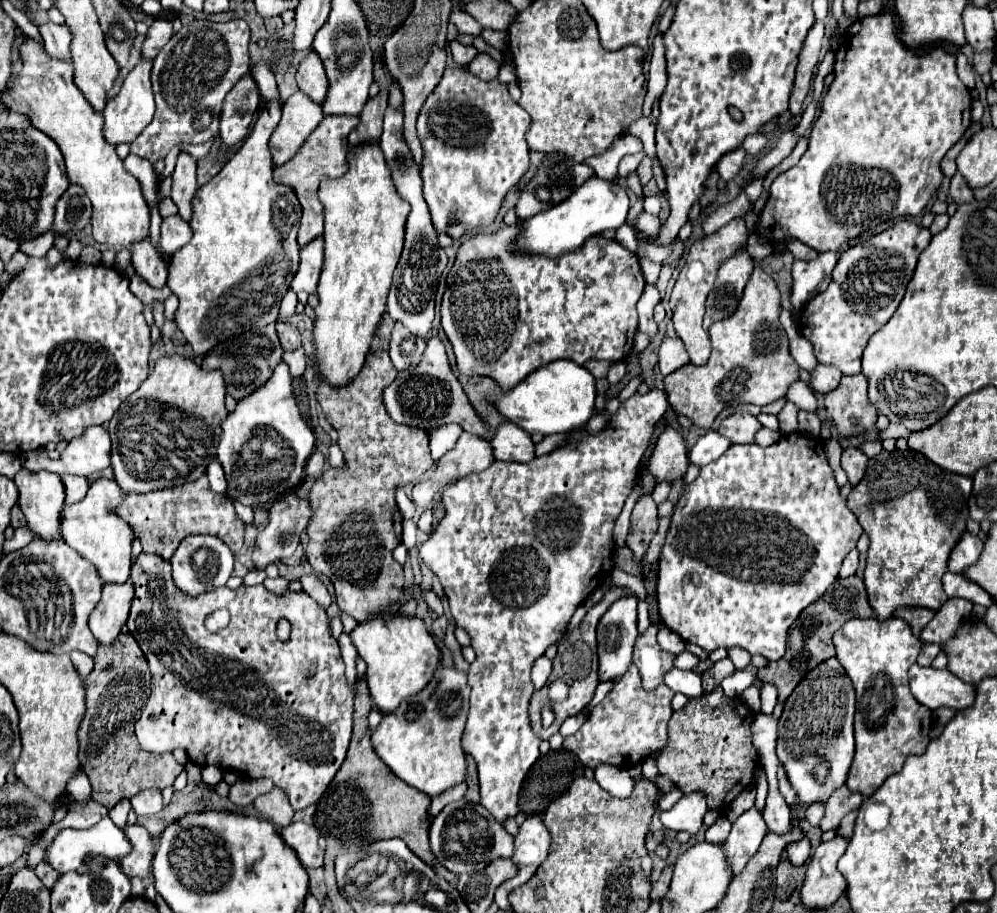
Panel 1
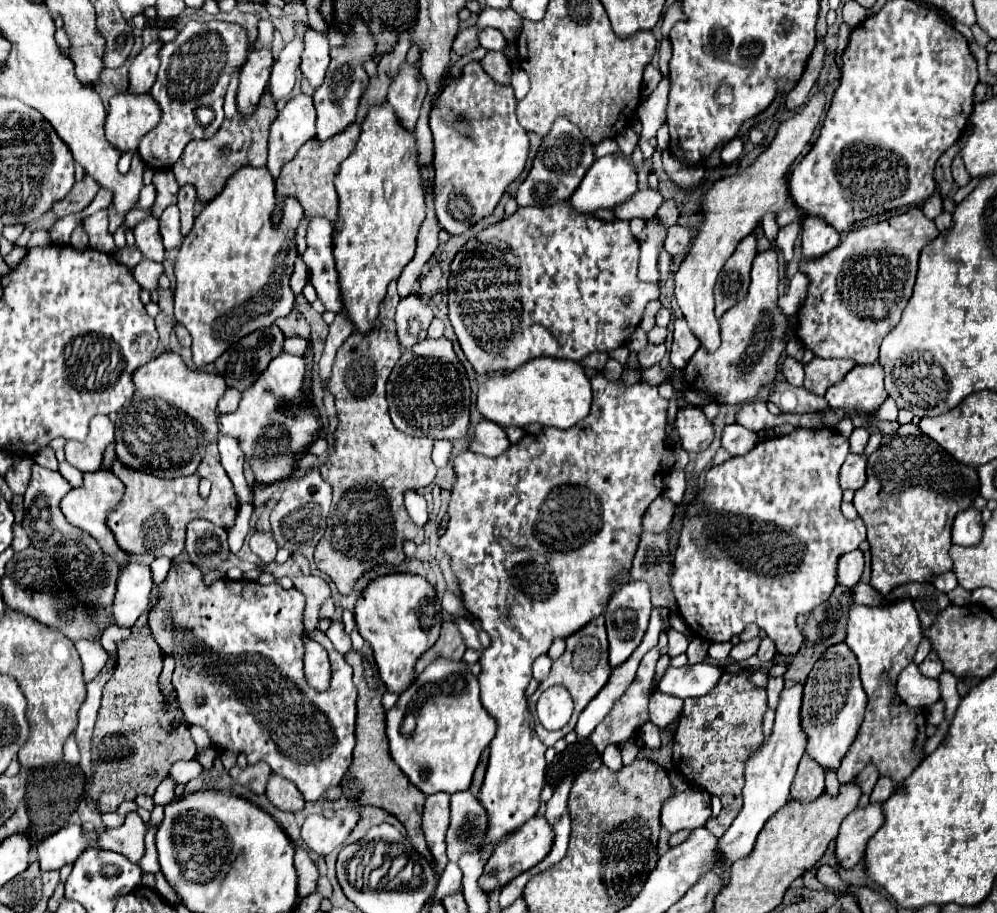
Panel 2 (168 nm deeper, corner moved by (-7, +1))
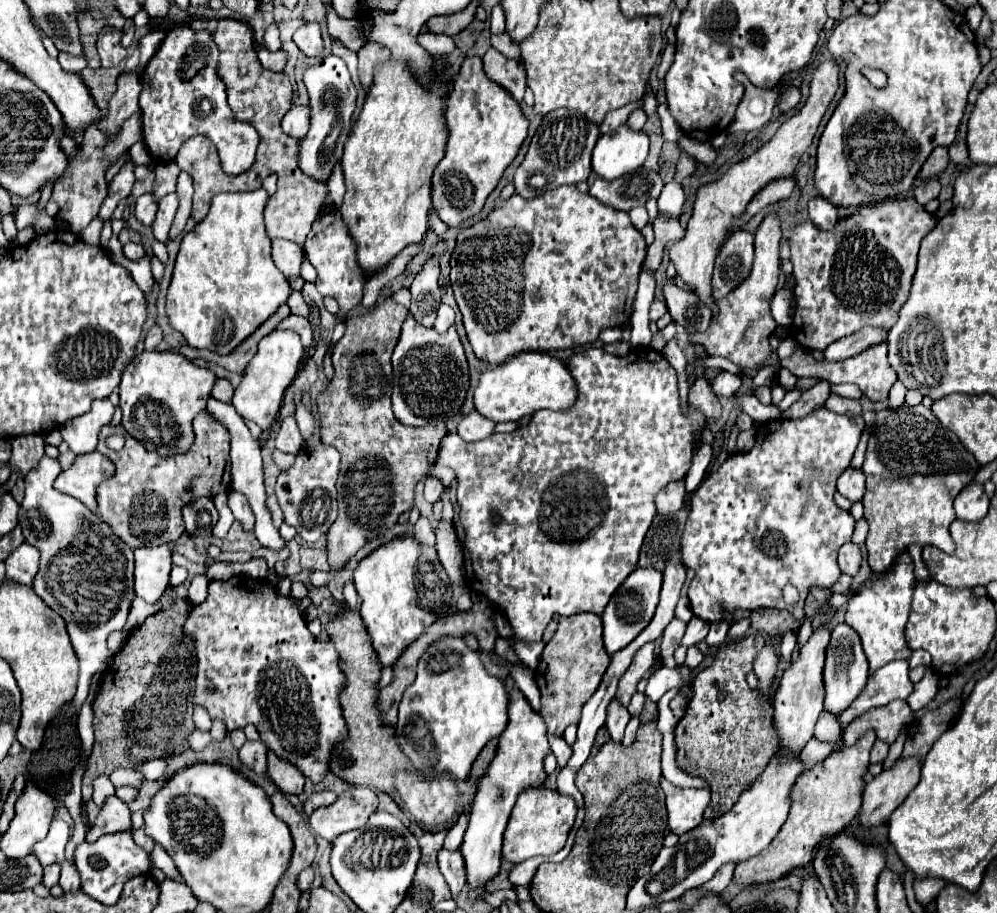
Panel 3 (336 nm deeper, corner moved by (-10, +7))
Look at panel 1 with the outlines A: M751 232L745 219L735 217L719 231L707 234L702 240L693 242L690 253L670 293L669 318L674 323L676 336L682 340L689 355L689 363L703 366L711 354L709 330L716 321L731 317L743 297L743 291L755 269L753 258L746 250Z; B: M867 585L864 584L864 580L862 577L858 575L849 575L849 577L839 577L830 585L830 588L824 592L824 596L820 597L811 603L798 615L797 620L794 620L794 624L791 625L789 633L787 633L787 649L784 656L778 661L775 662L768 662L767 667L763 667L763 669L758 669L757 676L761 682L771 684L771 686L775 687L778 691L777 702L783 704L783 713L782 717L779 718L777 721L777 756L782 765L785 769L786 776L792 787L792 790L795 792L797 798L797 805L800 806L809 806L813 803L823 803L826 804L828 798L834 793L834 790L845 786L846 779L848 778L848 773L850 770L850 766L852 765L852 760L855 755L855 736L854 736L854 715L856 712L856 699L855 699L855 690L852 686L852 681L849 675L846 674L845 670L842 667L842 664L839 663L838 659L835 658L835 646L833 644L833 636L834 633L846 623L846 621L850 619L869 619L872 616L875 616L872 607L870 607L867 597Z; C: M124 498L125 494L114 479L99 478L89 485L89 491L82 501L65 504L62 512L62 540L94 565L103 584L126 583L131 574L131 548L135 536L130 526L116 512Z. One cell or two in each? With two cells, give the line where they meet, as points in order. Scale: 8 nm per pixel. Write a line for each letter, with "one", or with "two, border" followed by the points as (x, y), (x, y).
A: two, border (745, 249), (743, 248), (735, 253), (716, 273), (704, 306), (702, 325), (706, 330)
B: two, border (834, 657), (828, 657), (812, 668), (795, 685), (783, 704)
C: one

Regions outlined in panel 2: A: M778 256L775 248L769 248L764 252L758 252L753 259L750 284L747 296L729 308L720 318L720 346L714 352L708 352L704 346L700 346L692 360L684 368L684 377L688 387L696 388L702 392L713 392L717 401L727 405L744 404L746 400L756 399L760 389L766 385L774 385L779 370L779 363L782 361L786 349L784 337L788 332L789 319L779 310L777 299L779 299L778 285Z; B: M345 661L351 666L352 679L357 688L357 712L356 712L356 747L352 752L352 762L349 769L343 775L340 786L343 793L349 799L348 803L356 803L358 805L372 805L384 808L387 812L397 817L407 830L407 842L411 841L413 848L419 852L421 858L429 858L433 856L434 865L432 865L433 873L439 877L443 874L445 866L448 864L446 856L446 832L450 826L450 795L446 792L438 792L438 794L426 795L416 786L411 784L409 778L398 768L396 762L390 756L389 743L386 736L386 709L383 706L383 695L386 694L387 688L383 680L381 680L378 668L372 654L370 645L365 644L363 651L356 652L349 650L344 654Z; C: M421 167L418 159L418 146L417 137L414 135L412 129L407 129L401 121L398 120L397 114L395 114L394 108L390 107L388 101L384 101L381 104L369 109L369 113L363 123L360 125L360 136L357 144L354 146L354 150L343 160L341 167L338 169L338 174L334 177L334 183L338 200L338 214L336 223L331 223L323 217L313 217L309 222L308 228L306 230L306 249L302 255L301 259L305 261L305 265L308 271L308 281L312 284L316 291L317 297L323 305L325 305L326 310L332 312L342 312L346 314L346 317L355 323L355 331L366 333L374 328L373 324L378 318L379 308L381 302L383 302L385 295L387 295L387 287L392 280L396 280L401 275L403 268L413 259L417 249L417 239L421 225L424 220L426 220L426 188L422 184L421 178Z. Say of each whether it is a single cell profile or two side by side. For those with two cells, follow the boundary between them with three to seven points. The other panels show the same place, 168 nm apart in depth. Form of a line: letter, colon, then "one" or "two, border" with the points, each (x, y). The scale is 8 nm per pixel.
A: one
B: two, border (426, 795), (421, 812), (421, 828), (428, 852), (431, 855)
C: two, border (334, 223), (332, 232), (333, 257), (338, 275), (340, 296), (342, 298), (342, 311)

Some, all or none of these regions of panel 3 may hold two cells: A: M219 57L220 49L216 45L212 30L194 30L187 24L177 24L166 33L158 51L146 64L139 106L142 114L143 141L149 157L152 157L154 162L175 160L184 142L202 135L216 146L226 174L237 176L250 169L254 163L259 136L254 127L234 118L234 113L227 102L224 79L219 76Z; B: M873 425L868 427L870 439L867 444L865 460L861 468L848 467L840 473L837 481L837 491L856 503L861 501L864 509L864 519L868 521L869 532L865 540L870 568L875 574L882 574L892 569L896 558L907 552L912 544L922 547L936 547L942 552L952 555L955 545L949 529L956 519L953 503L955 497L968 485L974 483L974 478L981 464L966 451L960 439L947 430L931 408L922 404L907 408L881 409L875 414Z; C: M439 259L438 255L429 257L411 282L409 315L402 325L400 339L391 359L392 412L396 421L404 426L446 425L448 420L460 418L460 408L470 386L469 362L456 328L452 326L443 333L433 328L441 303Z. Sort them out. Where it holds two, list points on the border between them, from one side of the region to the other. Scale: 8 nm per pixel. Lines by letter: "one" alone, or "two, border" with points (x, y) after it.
A: one
B: two, border (861, 468), (865, 475), (861, 501)
C: two, border (408, 315), (411, 315), (422, 325), (432, 327)

